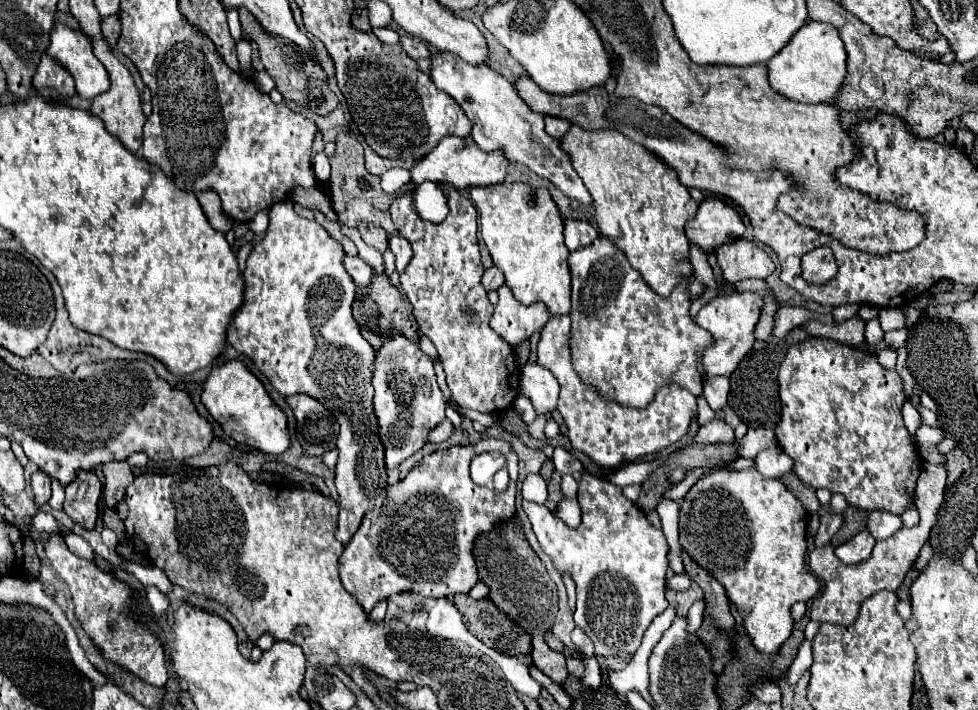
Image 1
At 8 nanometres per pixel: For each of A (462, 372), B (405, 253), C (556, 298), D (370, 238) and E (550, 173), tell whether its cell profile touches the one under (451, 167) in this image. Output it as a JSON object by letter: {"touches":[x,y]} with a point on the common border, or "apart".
{"A":{"touches":[449,184]},"B":"apart","C":{"touches":[485,185]},"D":"apart","E":{"touches":[490,151]}}

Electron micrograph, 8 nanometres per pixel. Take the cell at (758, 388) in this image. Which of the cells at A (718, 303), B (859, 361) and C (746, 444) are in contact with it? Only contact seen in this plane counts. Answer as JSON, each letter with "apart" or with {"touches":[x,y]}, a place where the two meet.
{"A":{"touches":[742,359]},"B":{"touches":[778,387]},"C":{"touches":[762,427]}}

